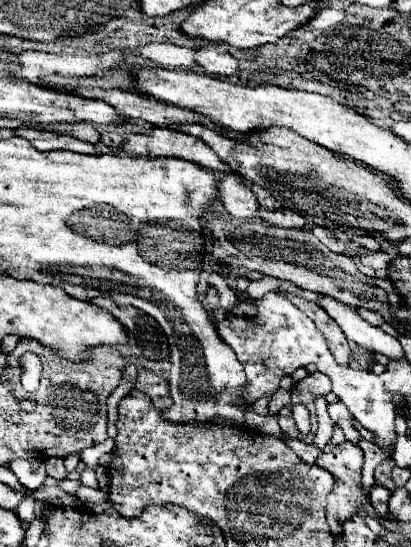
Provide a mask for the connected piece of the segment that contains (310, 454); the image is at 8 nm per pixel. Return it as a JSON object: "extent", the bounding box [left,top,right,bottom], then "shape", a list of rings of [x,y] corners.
{"extent":[280,433,322,463],"shape":[[[280,433],[280,439],[304,461],[304,463],[316,463],[316,459],[318,459],[318,455],[322,453],[318,447],[314,447],[314,445],[306,445],[306,443],[302,443],[300,439],[292,439],[292,437],[288,437],[286,433]]]}

